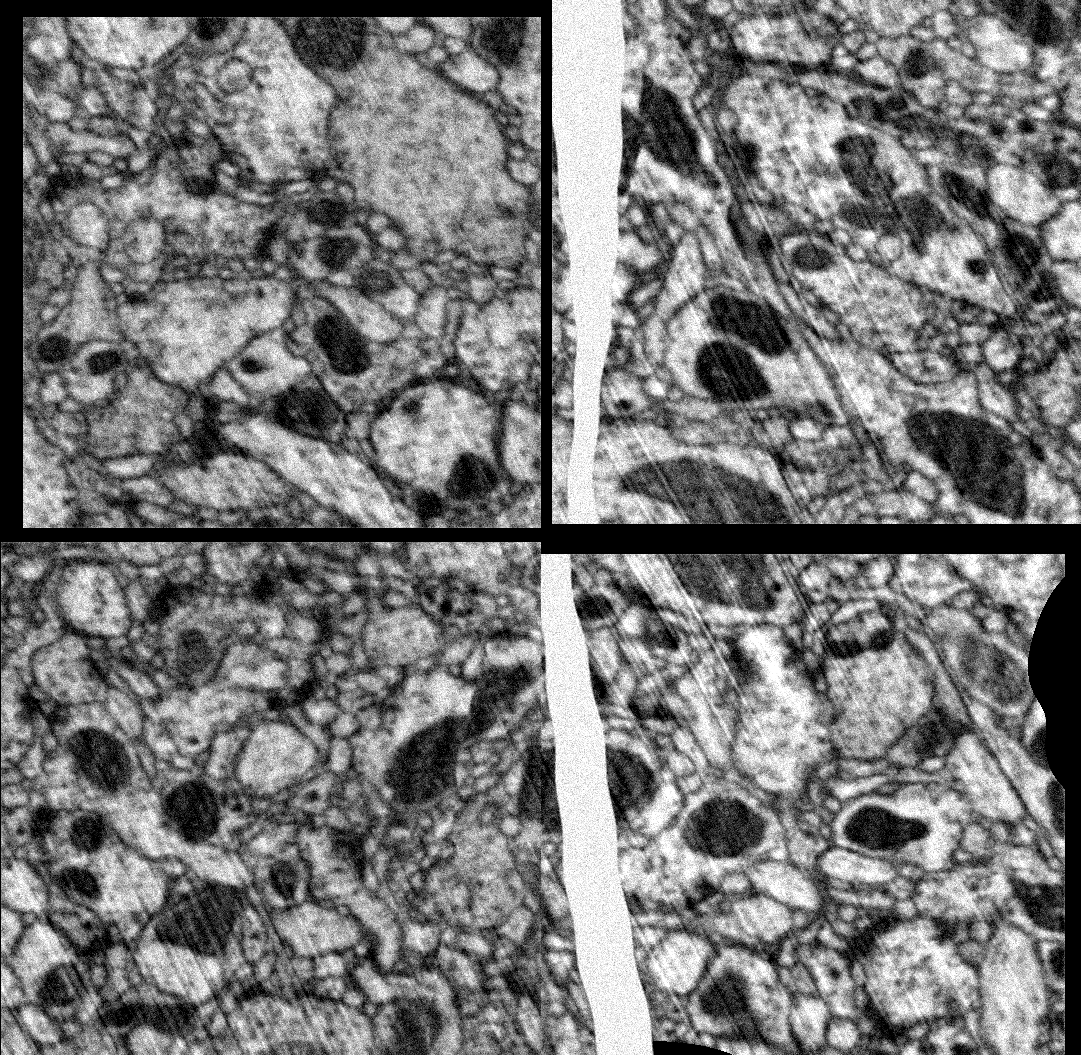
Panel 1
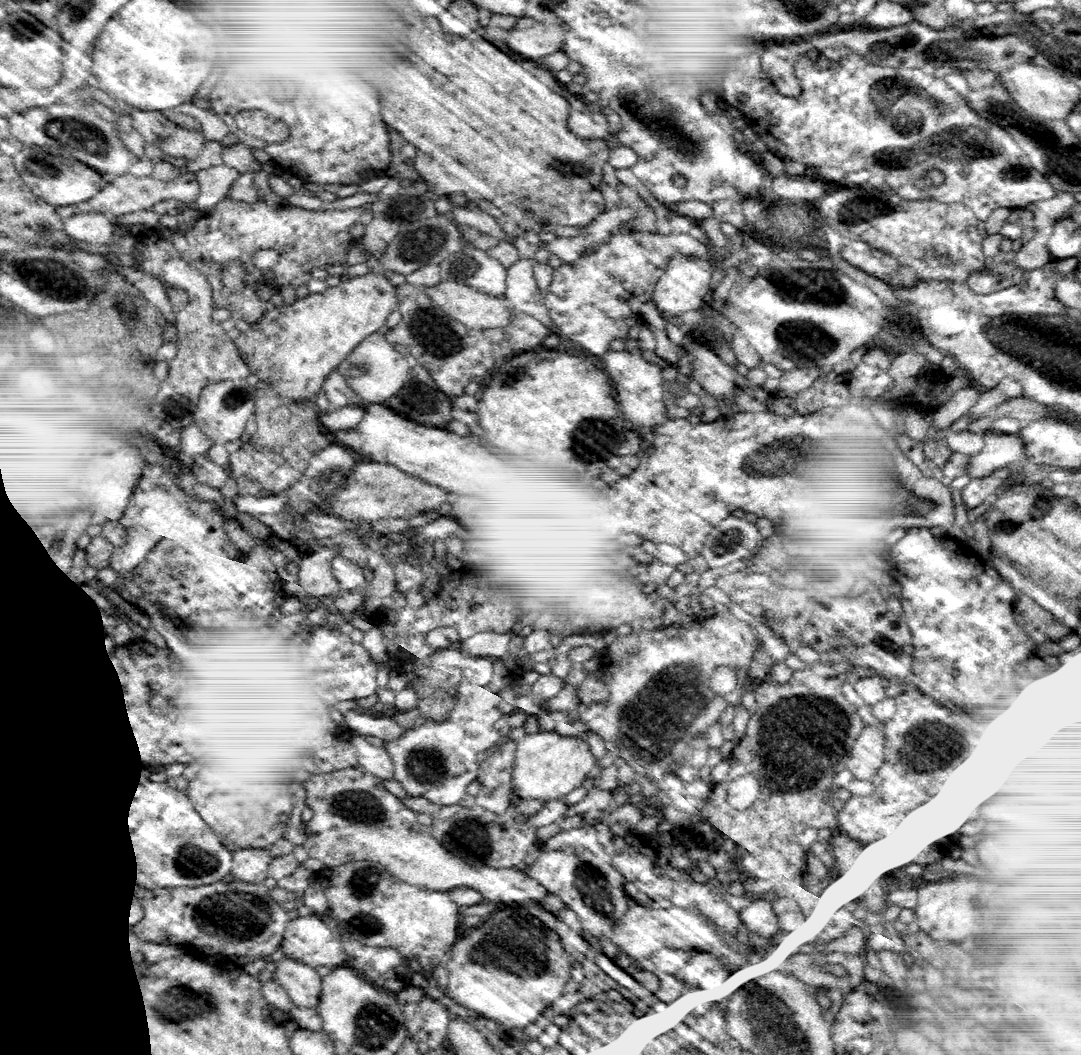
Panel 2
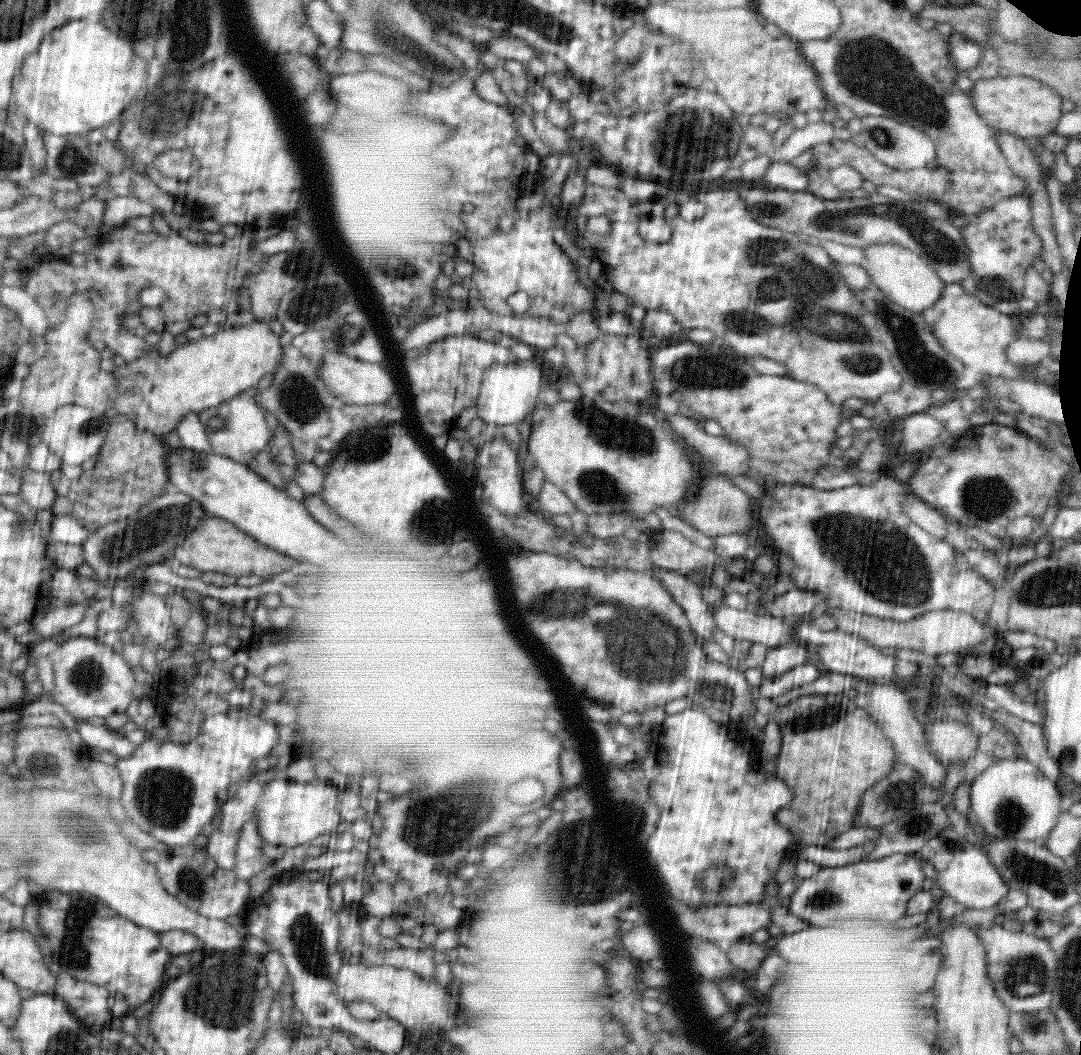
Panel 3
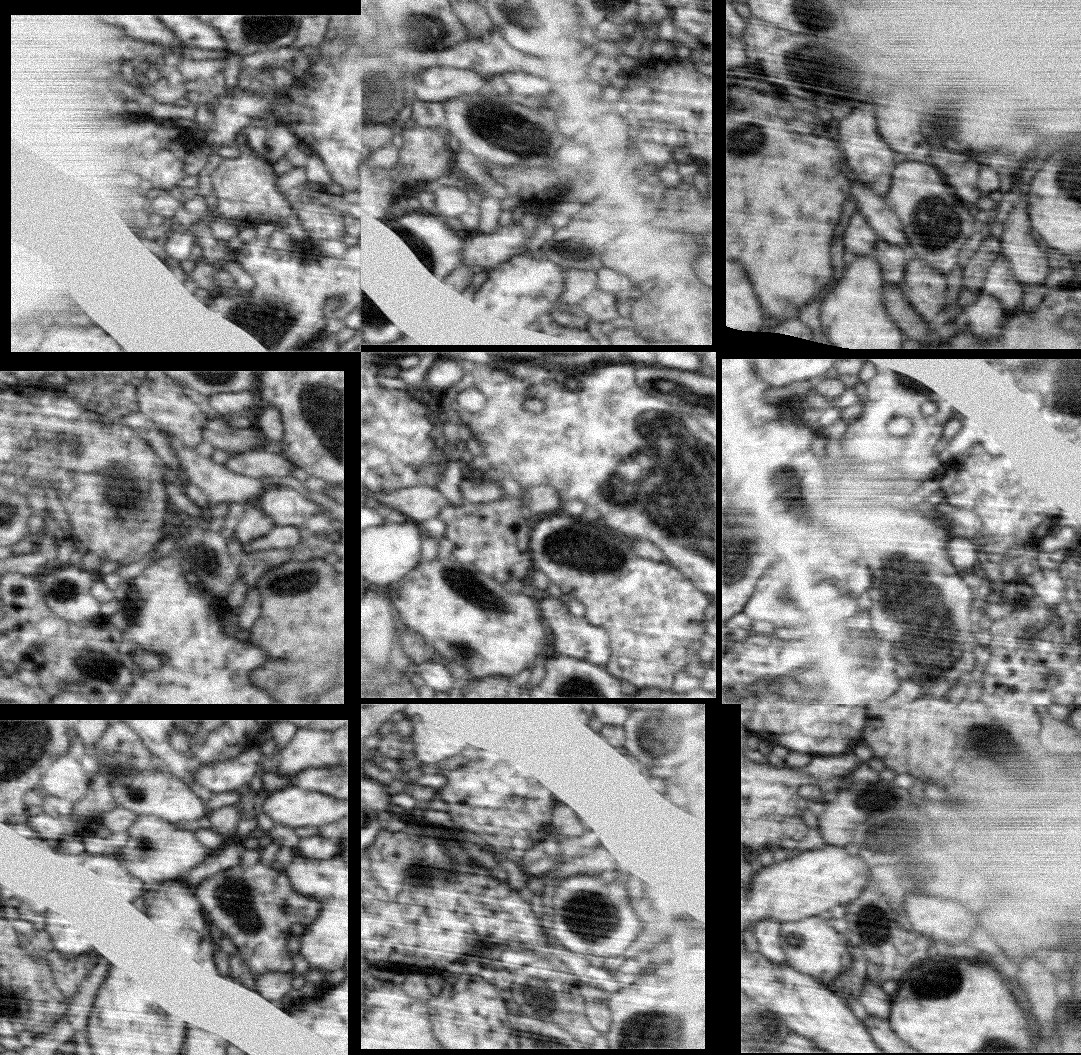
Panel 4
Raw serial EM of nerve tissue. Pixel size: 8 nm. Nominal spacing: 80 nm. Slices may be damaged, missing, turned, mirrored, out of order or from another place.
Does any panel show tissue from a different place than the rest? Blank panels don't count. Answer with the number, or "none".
none

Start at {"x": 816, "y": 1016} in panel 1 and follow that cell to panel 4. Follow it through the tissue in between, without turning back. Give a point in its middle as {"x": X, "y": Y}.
{"x": 204, "y": 1047}

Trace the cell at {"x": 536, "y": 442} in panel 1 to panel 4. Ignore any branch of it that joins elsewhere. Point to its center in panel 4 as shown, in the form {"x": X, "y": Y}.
{"x": 1034, "y": 977}

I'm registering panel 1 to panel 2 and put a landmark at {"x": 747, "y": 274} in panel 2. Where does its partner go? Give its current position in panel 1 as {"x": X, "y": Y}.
{"x": 683, "y": 283}

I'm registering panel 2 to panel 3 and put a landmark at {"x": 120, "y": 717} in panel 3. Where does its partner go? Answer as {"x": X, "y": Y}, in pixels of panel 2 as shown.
{"x": 376, "y": 695}

